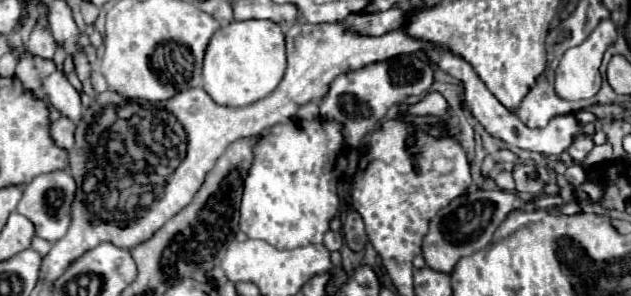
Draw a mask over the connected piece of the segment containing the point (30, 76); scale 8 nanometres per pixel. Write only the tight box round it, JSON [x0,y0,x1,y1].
[17,50,57,98]

